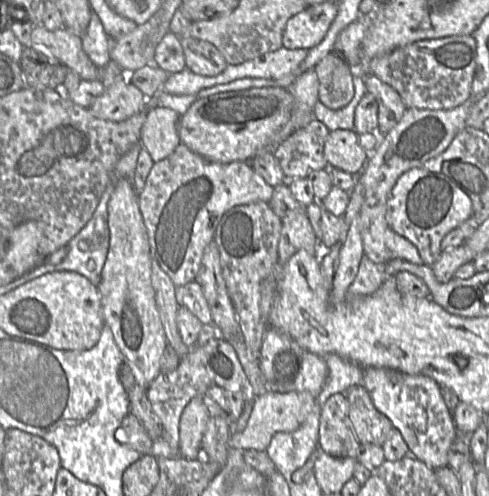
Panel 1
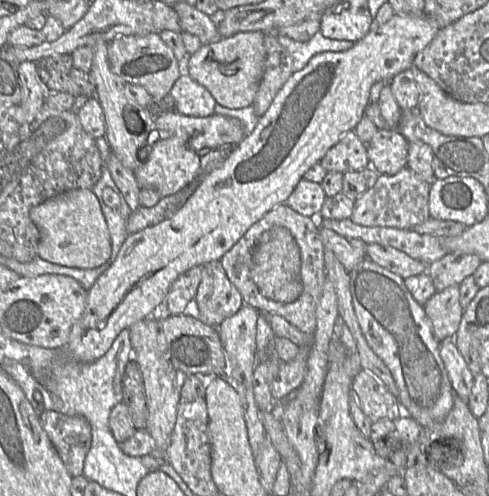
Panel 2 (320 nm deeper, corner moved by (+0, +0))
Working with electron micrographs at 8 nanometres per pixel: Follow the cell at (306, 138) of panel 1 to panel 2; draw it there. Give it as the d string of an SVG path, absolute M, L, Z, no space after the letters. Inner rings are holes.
M354 131L347 132L333 145L319 164L327 172L346 173L370 167L366 144L361 142Z

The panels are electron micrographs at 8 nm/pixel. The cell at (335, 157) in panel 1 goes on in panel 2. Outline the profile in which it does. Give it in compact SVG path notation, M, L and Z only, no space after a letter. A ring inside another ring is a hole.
M378 129L366 144L370 167L394 175L407 167L408 140L397 129Z

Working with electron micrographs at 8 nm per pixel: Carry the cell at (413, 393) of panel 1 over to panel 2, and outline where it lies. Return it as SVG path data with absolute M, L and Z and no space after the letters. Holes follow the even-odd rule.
M367 257L349 275L359 326L369 347L390 370L403 412L421 428L441 422L453 407L455 392L424 306L412 297L402 277Z

